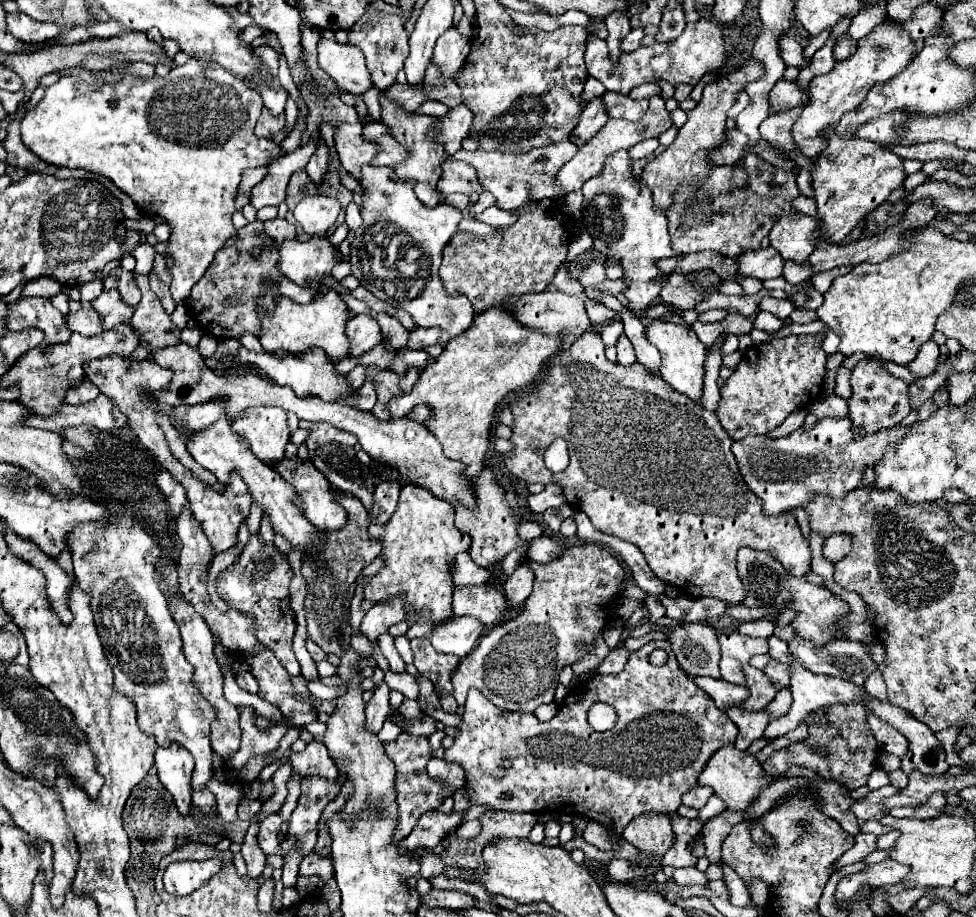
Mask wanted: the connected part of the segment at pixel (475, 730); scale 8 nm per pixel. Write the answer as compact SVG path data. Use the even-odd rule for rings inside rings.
M652 640L630 654L626 668L620 674L594 674L580 682L580 686L564 698L558 716L550 722L540 722L532 712L502 712L480 690L472 688L464 704L464 714L454 736L454 744L444 752L444 760L462 766L470 804L482 804L490 810L536 814L566 812L586 816L620 836L624 826L642 812L652 812L658 808L658 812L674 814L682 806L684 792L688 792L688 788L696 788L708 756L712 756L712 752L724 744L734 744L736 734L736 724L722 710L718 710L712 698L680 670L672 656L670 644L666 640ZM656 648L662 648L668 654L668 660L662 666L654 666L648 660L650 652ZM594 702L610 704L616 710L618 720L612 730L596 732L588 724L588 710ZM504 760L510 762L508 768L502 766ZM504 792L510 792L512 800L502 800L500 796Z

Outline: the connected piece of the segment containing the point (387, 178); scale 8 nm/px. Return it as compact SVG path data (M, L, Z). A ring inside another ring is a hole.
M362 166L360 168L360 186L364 190L362 198L362 226L354 232L354 242L350 244L350 262L352 262L352 274L360 280L360 286L364 286L368 292L384 300L386 304L406 310L416 326L438 326L442 330L442 336L438 344L448 344L450 338L459 335L464 328L468 328L473 322L475 312L471 302L464 295L448 295L443 288L439 276L439 268L442 263L442 250L446 242L456 234L458 222L462 218L462 212L458 208L440 204L432 210L428 210L420 200L416 198L412 186L408 180L400 180L394 174L394 168L390 166Z

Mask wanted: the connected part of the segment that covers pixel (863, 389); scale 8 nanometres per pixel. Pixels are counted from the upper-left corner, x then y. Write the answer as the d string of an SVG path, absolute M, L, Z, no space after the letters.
M872 360L872 362L860 362L850 376L850 386L852 386L852 398L848 400L848 410L850 410L850 420L858 428L862 428L866 434L880 432L884 428L896 426L902 418L910 414L910 402L908 402L908 384L892 378L888 370L882 366L882 362Z

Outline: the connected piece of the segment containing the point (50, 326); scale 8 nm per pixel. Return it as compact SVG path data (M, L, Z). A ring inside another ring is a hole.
M20 298L18 302L8 304L8 328L10 330L28 330L38 328L46 334L44 348L50 350L54 344L66 344L70 340L70 330L64 328L64 316L50 304L48 298Z

